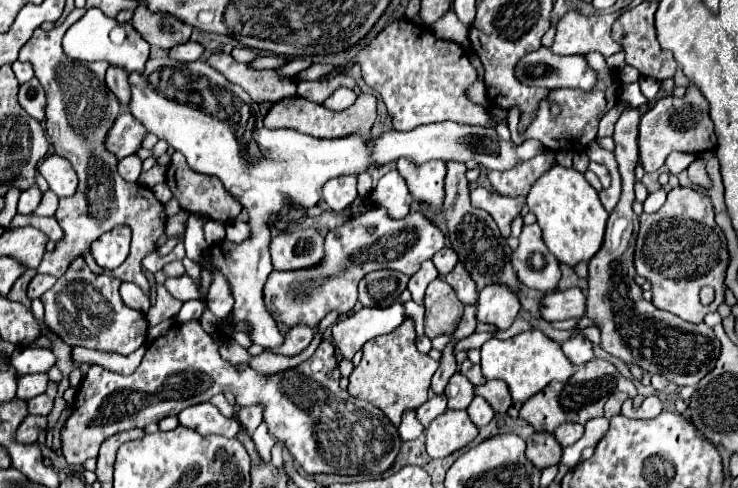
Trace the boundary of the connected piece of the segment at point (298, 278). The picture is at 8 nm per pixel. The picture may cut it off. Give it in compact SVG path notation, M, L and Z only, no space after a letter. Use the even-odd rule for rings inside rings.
M372 206L366 214L328 232L326 256L320 266L294 272L272 272L264 288L266 306L276 322L286 326L302 322L314 328L328 312L338 310L346 314L354 308L358 302L358 284L368 272L388 268L412 276L424 260L430 260L444 248L444 240L444 232L422 212L412 212L402 220L394 220L388 218L382 206ZM370 226L376 226L374 234L368 234Z

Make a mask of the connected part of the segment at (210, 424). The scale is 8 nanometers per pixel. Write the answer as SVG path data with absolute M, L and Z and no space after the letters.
M210 402L184 408L178 414L178 422L200 434L222 434L226 438L236 436L236 420L222 416L220 410Z

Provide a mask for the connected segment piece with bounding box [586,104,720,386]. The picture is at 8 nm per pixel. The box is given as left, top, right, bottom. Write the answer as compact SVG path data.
M626 106L616 122L614 142L616 160L622 174L622 198L606 224L606 236L600 252L588 264L588 300L586 314L590 320L600 324L602 348L626 364L638 364L650 374L660 374L676 386L696 386L708 372L714 370L720 356L720 342L710 326L688 324L682 318L658 310L652 302L642 298L642 288L636 284L634 270L634 248L638 216L632 210L634 202L634 168L638 164L638 122L640 110Z

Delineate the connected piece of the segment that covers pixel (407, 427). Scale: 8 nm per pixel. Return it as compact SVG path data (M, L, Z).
M406 410L406 412L404 412L402 424L400 424L398 432L400 432L400 438L402 438L402 440L416 440L416 438L422 436L424 426L422 426L420 420L416 418L416 412L414 412L414 410Z

